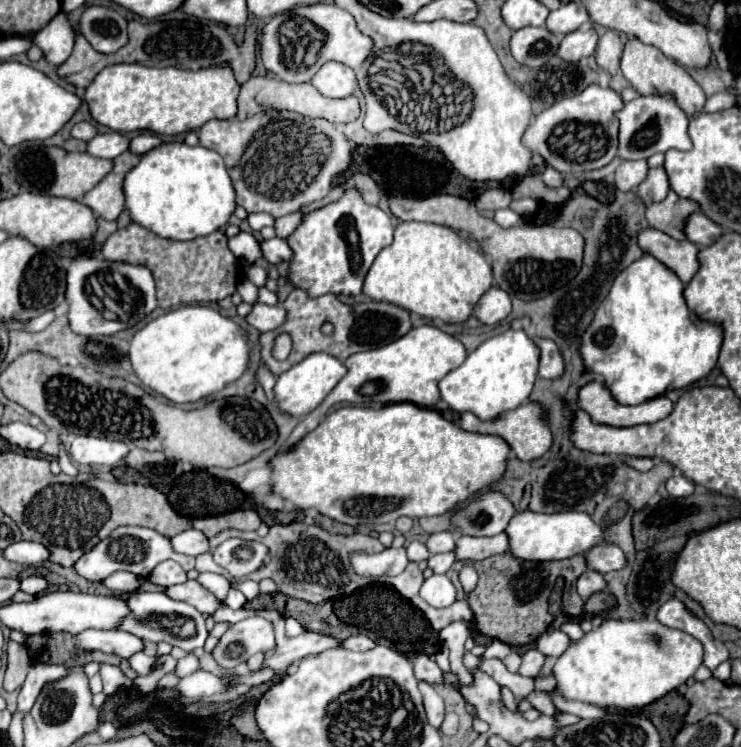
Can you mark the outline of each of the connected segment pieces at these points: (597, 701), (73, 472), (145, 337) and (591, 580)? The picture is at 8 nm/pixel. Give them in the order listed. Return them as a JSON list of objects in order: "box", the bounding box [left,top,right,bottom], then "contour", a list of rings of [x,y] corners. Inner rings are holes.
[{"box":[551,620,703,710],"contour":[[[603,620],[599,628],[585,632],[579,642],[571,642],[569,648],[557,658],[551,674],[557,680],[557,692],[565,700],[587,702],[599,708],[635,710],[643,708],[669,692],[677,690],[691,678],[703,664],[703,646],[683,630],[667,628],[659,620]]]},{"box":[57,443,78,476],"contour":[[[61,443],[59,444],[59,453],[57,458],[62,472],[71,476],[76,476],[78,474],[78,470],[72,465]]]},{"box":[129,306,249,402],"contour":[[[181,306],[135,332],[129,358],[139,380],[171,402],[197,402],[235,382],[249,368],[247,332],[211,306]]]},{"box":[577,570,607,600],"contour":[[[585,570],[583,576],[577,580],[577,592],[579,592],[579,596],[585,598],[585,600],[587,600],[591,594],[595,594],[595,592],[605,590],[605,586],[607,586],[605,576],[599,574],[599,572],[595,572],[595,570]]]}]

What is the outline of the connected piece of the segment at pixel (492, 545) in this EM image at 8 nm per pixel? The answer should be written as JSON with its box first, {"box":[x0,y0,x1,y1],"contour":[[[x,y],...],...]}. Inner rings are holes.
{"box":[457,532,509,560],"contour":[[[505,532],[497,536],[461,536],[457,540],[457,560],[485,560],[487,556],[503,554],[509,550],[509,536]]]}

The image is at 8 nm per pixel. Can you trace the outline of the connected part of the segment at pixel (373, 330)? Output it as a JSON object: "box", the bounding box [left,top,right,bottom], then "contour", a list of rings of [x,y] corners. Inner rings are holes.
{"box":[261,288,411,376],"contour":[[[293,288],[289,298],[281,306],[287,310],[287,322],[283,326],[279,326],[277,330],[273,330],[273,332],[261,334],[263,360],[275,376],[283,374],[285,370],[289,370],[291,366],[295,366],[297,362],[301,362],[303,358],[307,358],[313,352],[327,352],[327,354],[331,354],[339,360],[347,360],[347,356],[351,356],[355,352],[379,348],[383,344],[391,344],[391,340],[399,340],[399,336],[405,336],[411,330],[409,312],[401,306],[387,304],[387,302],[367,300],[367,302],[351,306],[351,304],[343,304],[341,300],[337,300],[335,294],[323,294],[319,298],[311,298],[301,288]],[[325,322],[333,324],[331,334],[321,332],[321,326]],[[283,332],[287,332],[291,336],[293,350],[291,350],[287,360],[279,362],[279,360],[273,358],[271,350],[273,350],[277,334],[283,334]]]}

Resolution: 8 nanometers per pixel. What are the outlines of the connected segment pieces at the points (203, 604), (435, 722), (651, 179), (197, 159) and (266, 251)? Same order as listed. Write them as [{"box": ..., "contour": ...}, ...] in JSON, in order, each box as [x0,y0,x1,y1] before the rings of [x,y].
[{"box":[165,580,219,614],"contour":[[[187,580],[183,584],[175,584],[175,586],[169,586],[165,590],[167,596],[171,596],[173,600],[183,600],[191,606],[195,606],[201,614],[213,614],[219,606],[219,600],[213,598],[213,594],[203,588],[197,580]]]},{"box":[419,682,445,728],"contour":[[[419,682],[419,690],[423,694],[423,704],[425,704],[425,712],[427,712],[427,720],[431,726],[439,728],[443,718],[445,718],[445,708],[443,708],[443,698],[437,694],[437,690],[427,684],[427,682]]]},{"box":[637,166,669,204],"contour":[[[663,166],[651,168],[647,178],[639,184],[637,192],[639,192],[639,196],[643,198],[645,204],[653,204],[653,202],[663,200],[669,192],[669,178],[667,178],[665,168]]]},{"box":[125,142,235,240],"contour":[[[179,142],[163,144],[147,154],[125,176],[125,206],[133,222],[155,232],[161,238],[193,240],[209,236],[227,226],[235,212],[235,190],[225,170],[223,158],[203,146]]]},{"box":[261,238,293,264],"contour":[[[271,238],[271,240],[263,240],[261,242],[261,250],[265,260],[269,260],[271,264],[279,264],[279,262],[289,262],[293,252],[289,248],[289,244],[283,238]]]}]

